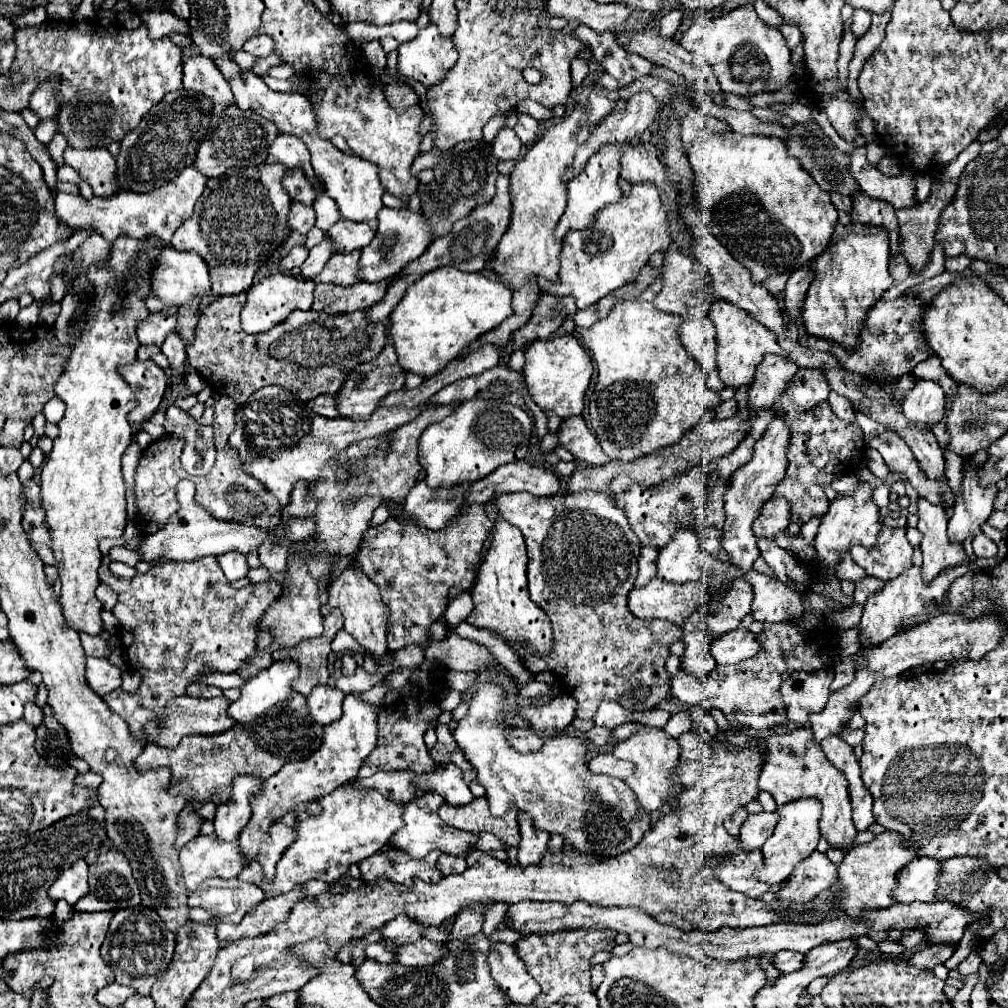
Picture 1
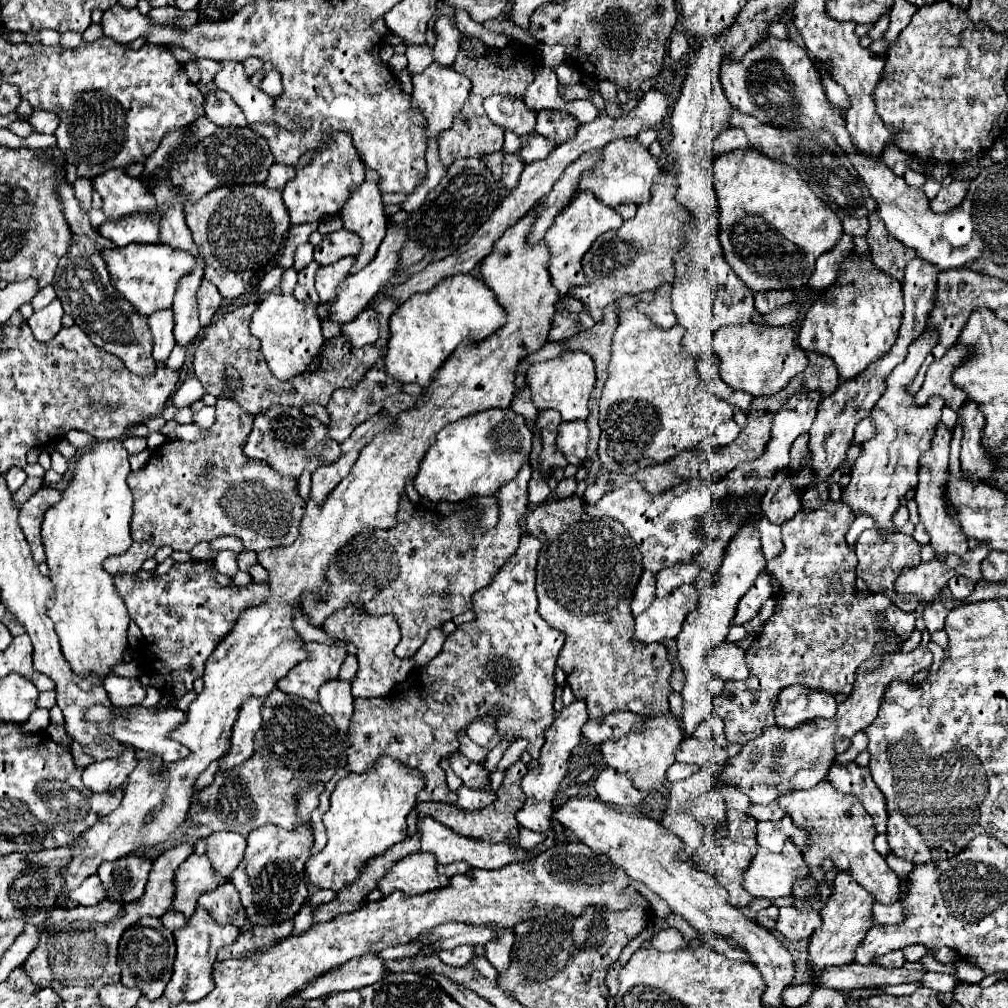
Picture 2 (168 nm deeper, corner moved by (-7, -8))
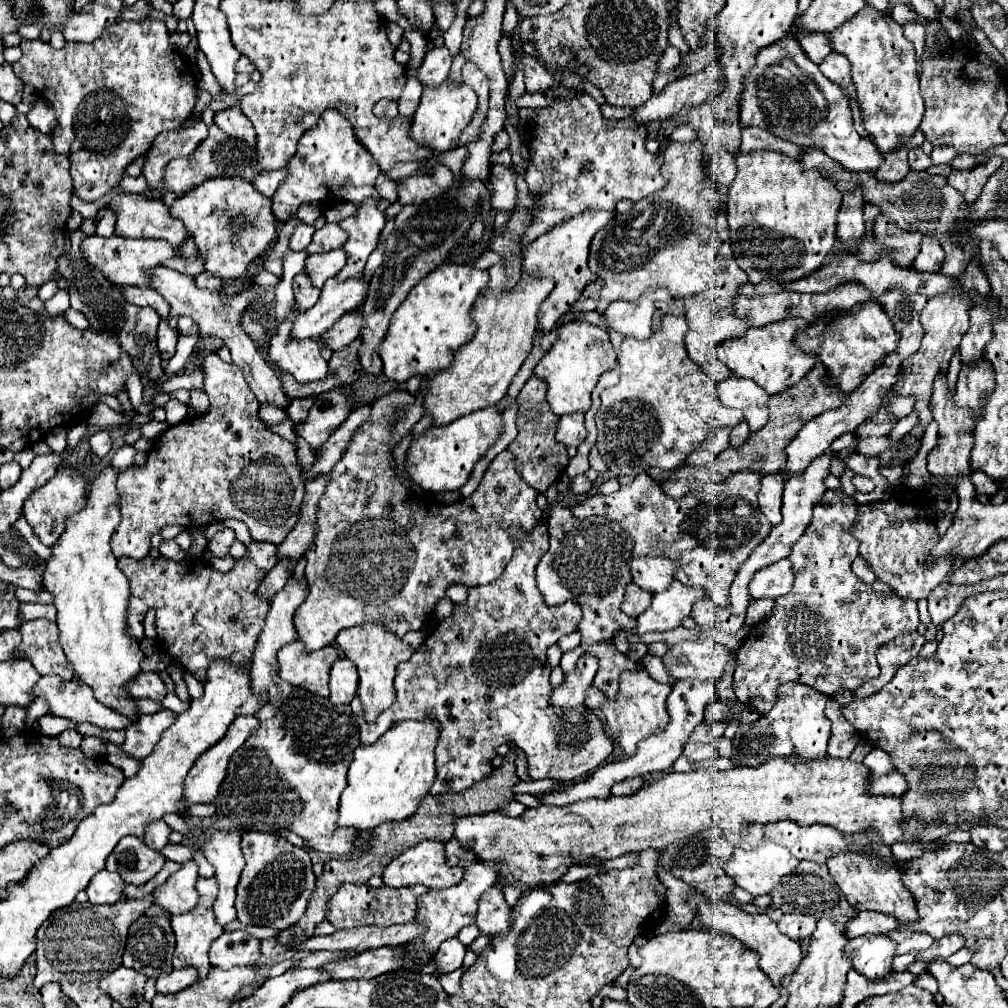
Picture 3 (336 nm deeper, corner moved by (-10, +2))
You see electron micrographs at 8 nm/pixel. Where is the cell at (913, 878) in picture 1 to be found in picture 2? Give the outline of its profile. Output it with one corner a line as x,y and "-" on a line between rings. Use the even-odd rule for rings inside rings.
901,899
891,905
873,903
873,925
897,925
901,921
903,921

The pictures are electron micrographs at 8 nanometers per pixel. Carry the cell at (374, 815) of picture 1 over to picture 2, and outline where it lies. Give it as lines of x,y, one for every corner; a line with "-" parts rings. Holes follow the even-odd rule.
383,755
365,773
361,773
361,775
351,773
351,775
343,777
337,783
337,787
331,795
331,807
323,817
323,823
327,829
327,845
321,853
309,857
309,861
305,865
309,881
319,889
331,889
331,891
341,891
347,883
355,881
369,859
385,853
389,847
393,847
395,843
399,843
407,837
407,815
415,807
417,793
423,787
425,787
425,779
419,775
417,769
401,767
401,763
397,759
383,757

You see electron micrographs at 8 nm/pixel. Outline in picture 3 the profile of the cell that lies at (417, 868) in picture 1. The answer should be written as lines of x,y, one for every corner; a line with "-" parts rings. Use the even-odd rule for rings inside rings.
422,841
416,847
404,851
382,873
382,881
388,887
424,885
428,889
444,889
456,885
454,869
446,865
444,843

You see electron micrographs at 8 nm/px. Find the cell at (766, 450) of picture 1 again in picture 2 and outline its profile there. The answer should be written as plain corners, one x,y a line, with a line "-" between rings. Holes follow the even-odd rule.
759,511
755,513
755,519
745,523
741,527
741,531
735,535
735,539
731,541
731,545
727,549
727,555
723,559
723,565
719,569
719,583
715,587
711,587
711,589
701,589
699,591
701,599
699,599
697,608
687,615
687,619
683,623
683,631
675,639
677,649
679,649
677,657
679,657
679,663
681,663
681,667
685,671
685,677
687,677
685,687
681,691
681,697
683,697
683,733
685,733
685,737
691,737
693,731
697,729
697,725
707,719
707,715
713,711
713,699
719,697
721,691
723,691
723,681
719,677
713,677
707,671
707,663
705,663
707,651
725,641
725,637
729,633
729,627
731,627
731,621
735,617
739,599
749,591
749,587
753,585
757,575
761,571
765,571
765,565
767,565
767,561
763,559
761,543
759,543
757,515
759,515

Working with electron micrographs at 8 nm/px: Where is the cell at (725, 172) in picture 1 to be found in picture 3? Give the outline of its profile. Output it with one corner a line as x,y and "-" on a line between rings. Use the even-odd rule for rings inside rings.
754,151
754,153
736,153
736,177
732,185
728,187
728,225
730,225
730,245
736,263
740,269
748,273
750,283
760,283
762,279
772,279
778,283
792,283
796,279
808,277
816,269
822,267
822,263
828,259
828,253
834,249
834,225
836,225
836,215
842,209
842,193
818,173
818,169
804,169
796,159
780,153
780,151

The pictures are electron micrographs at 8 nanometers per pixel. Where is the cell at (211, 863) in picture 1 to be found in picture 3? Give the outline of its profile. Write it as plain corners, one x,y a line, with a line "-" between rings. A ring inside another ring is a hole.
190,859
176,873
172,873
166,879
166,883
154,889
154,903
170,911
172,915
194,909
198,901
196,881
198,881
198,863

